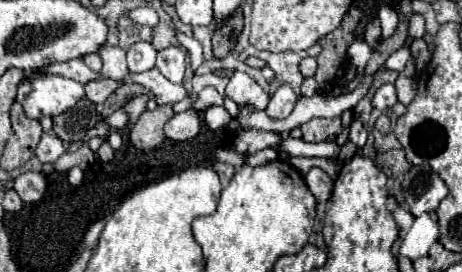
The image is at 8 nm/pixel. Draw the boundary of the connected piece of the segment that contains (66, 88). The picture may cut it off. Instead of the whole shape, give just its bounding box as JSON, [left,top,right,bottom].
[16,76,84,120]

